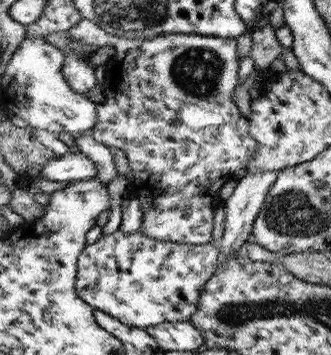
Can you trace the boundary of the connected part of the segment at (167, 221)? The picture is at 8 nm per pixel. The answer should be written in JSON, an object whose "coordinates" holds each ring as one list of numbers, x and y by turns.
{"coordinates":[[81,19,81,23,73,29,69,29,70,39,81,42,93,50,107,45,116,49,115,56,106,66,107,82,104,84,105,101,98,107,98,124,94,127,95,137,104,144,115,146,122,149,129,162,130,172,133,173,131,181,127,182,127,195,139,198,142,201,143,220,141,232,150,235,151,238,159,239,165,242,178,242,179,244,204,245,213,243,213,234,215,230,215,213,219,211,219,205,223,200,223,185,232,178,239,177,238,171,243,169,248,161,253,159,257,153,259,144,250,134,250,121,248,117,243,116,239,107,233,103,233,91,237,89,239,83,239,59,237,59,237,40,236,38,209,37,199,34,175,34,167,33,165,36,155,36,151,39,135,39,111,35,105,29,100,27,90,19]]}

